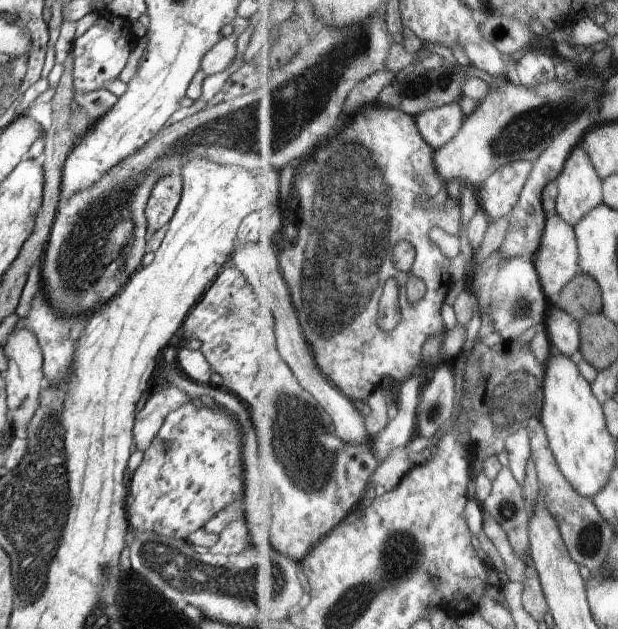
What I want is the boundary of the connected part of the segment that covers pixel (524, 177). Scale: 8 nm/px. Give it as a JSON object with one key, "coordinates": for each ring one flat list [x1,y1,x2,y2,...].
{"coordinates":[[518,160,501,167,479,186,482,208,487,209,494,220,514,213,536,165,532,160]]}

